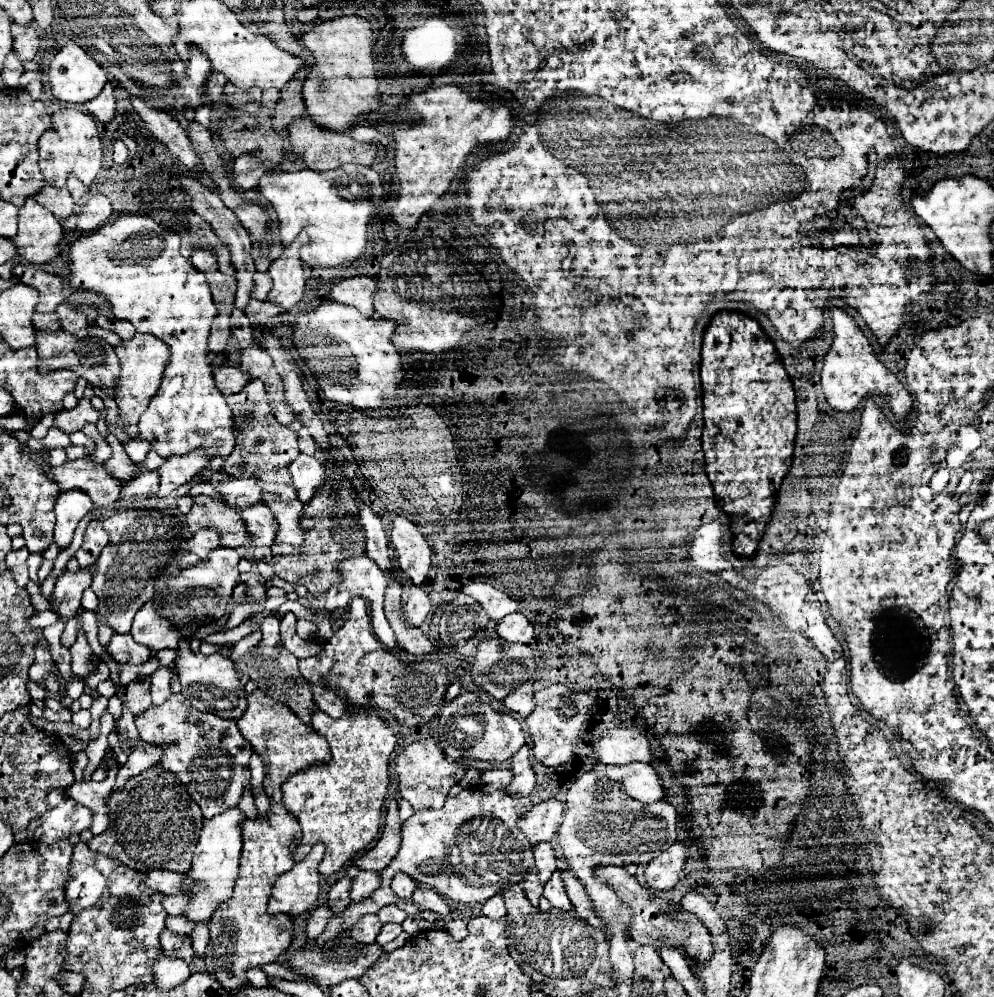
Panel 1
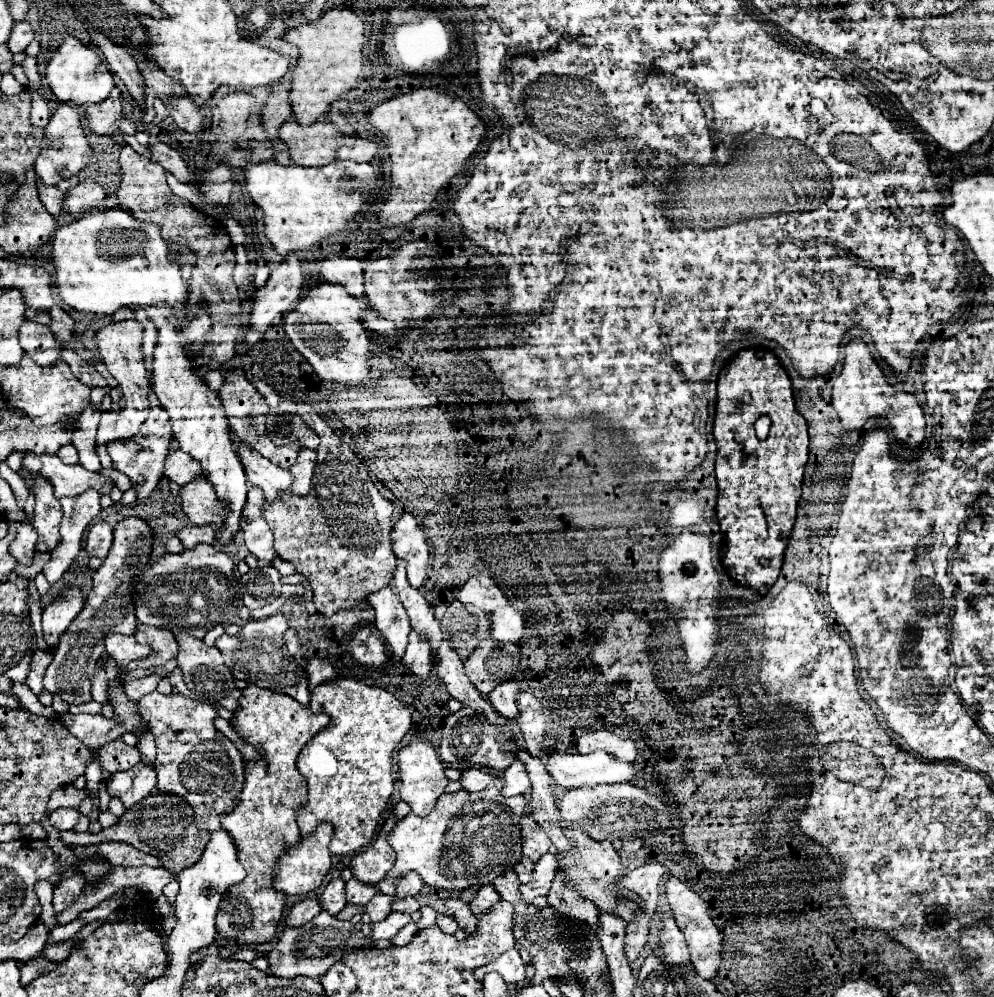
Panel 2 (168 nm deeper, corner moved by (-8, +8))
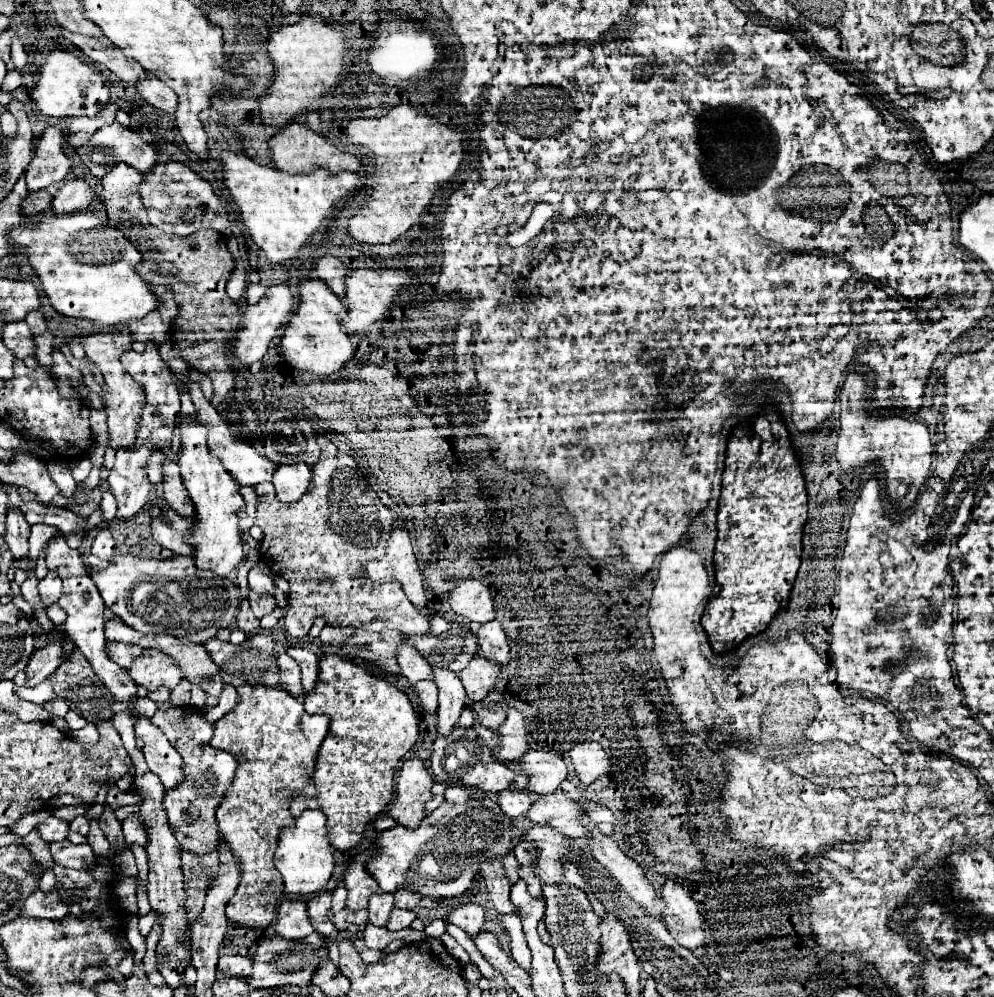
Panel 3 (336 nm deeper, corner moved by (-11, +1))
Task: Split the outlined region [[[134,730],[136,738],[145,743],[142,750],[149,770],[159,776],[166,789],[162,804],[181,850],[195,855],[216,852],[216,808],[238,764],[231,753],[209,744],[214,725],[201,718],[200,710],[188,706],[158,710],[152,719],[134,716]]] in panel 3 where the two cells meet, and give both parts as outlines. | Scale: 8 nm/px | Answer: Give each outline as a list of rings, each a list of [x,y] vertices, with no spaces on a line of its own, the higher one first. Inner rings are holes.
[[[193,706],[158,710],[151,722],[163,731],[184,761],[183,782],[175,790],[166,790],[162,802],[173,836],[182,851],[190,851],[195,855],[216,852],[216,808],[232,783],[237,760],[231,753],[211,747],[209,740],[213,735],[214,725],[204,721],[200,710]]]
[[[134,716],[134,730],[136,738],[145,743],[142,750],[149,770],[159,776],[166,790],[175,790],[185,778],[184,761],[179,751],[147,717]]]

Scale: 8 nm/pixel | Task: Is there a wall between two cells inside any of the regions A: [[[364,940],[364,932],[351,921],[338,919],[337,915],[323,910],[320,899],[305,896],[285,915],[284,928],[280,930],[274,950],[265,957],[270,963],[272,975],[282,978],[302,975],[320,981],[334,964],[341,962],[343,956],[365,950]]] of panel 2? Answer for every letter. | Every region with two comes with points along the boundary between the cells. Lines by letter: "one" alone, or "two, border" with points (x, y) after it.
A: two, border (323, 911), (320, 911), (308, 923), (303, 925), (284, 926)

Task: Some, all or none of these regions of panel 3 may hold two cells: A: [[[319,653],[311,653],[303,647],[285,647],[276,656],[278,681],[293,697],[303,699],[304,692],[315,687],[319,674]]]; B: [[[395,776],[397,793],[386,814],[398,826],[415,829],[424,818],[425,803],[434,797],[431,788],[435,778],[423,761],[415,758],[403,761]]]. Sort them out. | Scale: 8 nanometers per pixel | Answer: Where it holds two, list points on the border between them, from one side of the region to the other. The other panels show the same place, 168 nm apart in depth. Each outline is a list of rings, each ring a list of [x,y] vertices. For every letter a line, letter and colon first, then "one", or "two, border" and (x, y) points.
A: two, border (283, 650), (296, 663), (300, 671), (301, 687), (304, 691)
B: one

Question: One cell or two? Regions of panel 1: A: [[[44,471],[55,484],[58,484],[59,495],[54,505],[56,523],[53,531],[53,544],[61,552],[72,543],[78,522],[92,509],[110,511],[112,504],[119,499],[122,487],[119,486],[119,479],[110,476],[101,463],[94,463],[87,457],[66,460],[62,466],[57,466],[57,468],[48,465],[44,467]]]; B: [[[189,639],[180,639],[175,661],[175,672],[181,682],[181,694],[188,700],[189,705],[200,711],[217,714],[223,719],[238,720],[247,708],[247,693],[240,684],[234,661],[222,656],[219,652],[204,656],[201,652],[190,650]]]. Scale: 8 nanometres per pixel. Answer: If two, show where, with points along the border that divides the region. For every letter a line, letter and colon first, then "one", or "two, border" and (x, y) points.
A: two, border (59, 493), (69, 489), (79, 489), (96, 508)
B: one

